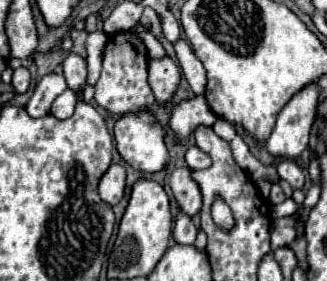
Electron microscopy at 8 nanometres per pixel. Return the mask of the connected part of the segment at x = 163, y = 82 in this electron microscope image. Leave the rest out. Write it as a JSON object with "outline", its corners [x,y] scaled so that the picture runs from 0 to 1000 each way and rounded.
{"outline":[[[508,196],[495,210],[453,217],[453,295],[483,367],[514,367],[538,331],[550,295],[550,246],[544,231]]]}

